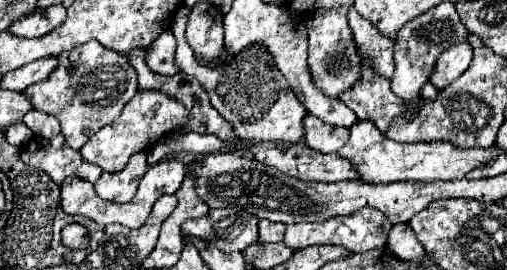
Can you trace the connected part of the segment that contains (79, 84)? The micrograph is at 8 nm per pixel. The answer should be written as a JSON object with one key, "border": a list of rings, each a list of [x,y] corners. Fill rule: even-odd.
{"border":[[[89,41],[81,47],[75,47],[75,51],[61,53],[59,65],[53,75],[25,89],[25,95],[37,111],[49,113],[59,119],[61,133],[75,151],[85,145],[89,135],[113,123],[135,93],[137,73],[129,59],[121,53],[103,47],[97,41]]]}

